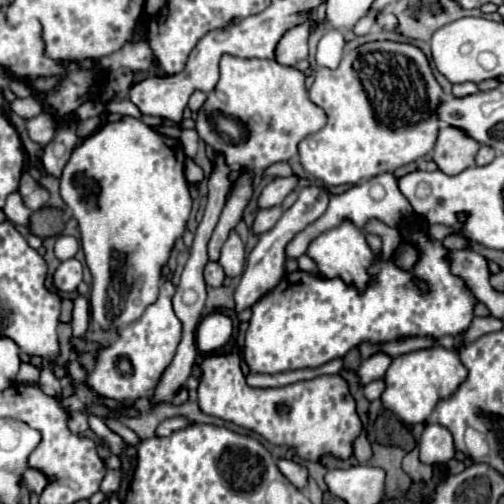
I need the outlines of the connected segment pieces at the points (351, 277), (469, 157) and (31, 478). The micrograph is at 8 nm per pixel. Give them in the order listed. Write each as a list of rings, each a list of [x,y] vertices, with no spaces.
[[[342,220],[338,226],[318,234],[306,254],[316,262],[318,266],[318,274],[324,276],[324,278],[336,278],[340,276],[344,282],[350,282],[350,284],[356,284],[360,290],[364,290],[366,282],[368,282],[368,266],[374,262],[374,254],[372,254],[372,248],[368,246],[364,234],[360,228],[356,228],[350,220]]]
[[[442,124],[438,132],[438,142],[432,150],[432,160],[444,174],[456,176],[462,170],[474,166],[478,148],[480,146],[472,138],[468,138],[462,130]]]
[[[28,470],[24,476],[24,482],[26,482],[28,490],[38,492],[38,494],[48,486],[48,478],[40,470]]]

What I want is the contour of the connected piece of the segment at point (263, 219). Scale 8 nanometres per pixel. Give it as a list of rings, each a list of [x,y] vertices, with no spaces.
[[[274,206],[274,208],[268,208],[268,210],[260,210],[260,212],[256,214],[252,226],[250,226],[250,232],[252,232],[254,236],[262,236],[264,232],[272,230],[274,224],[280,220],[282,212],[284,212],[284,210],[282,210],[280,206]]]

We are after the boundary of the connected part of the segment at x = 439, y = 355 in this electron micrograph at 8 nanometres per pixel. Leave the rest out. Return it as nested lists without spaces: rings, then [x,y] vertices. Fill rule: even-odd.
[[[434,346],[428,350],[416,350],[410,354],[402,354],[392,360],[390,368],[384,374],[384,392],[380,396],[382,406],[394,412],[406,424],[420,424],[436,408],[438,400],[444,400],[454,394],[454,390],[464,382],[468,370],[462,366],[458,352],[446,350],[442,346]]]

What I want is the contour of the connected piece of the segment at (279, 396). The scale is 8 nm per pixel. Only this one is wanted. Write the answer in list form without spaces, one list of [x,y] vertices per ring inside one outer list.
[[[238,348],[228,356],[206,356],[200,370],[198,402],[202,412],[254,430],[272,444],[286,444],[304,460],[316,462],[324,454],[336,458],[352,454],[352,442],[362,432],[362,422],[348,384],[340,376],[318,376],[282,388],[250,388],[240,370]]]

